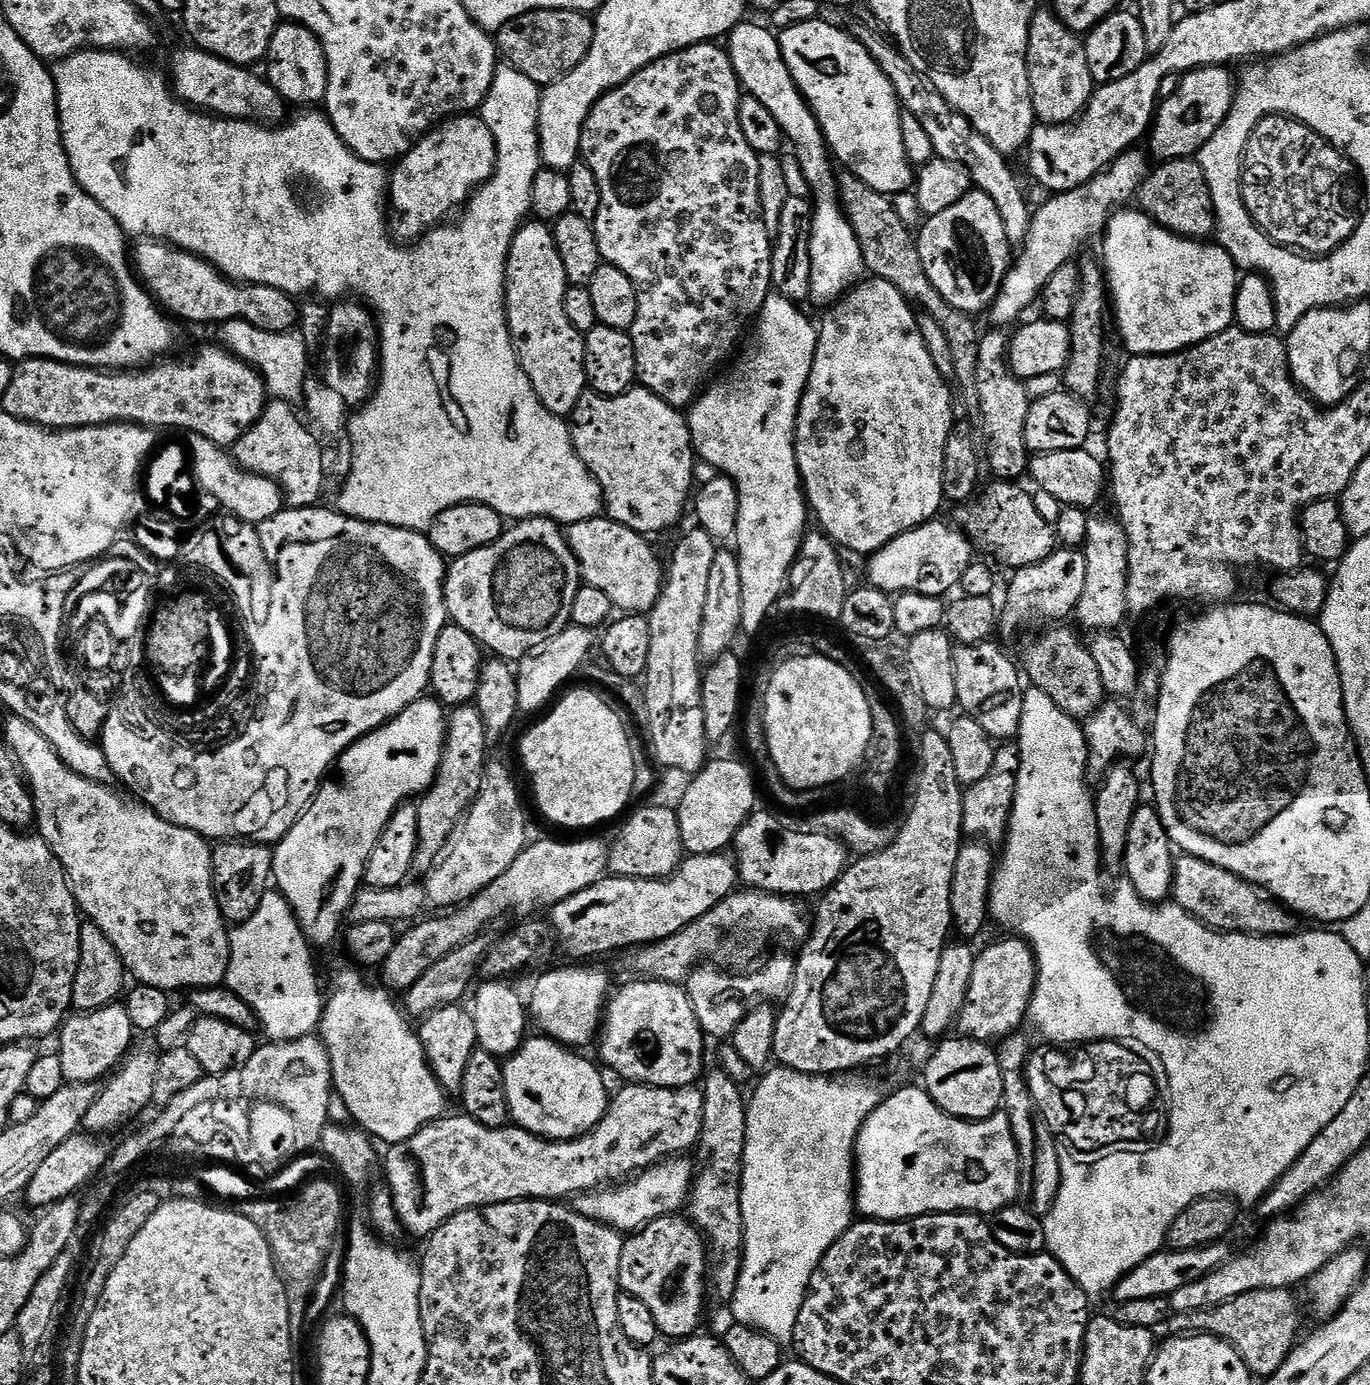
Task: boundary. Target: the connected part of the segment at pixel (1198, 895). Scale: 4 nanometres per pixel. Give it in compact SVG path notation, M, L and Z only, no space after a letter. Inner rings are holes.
M1180 854L1175 861L1171 899L1208 928L1218 932L1245 932L1247 936L1290 936L1297 931L1296 913L1285 908L1279 900L1266 898L1264 889L1257 884L1238 878L1230 874L1230 870L1222 870L1202 858Z

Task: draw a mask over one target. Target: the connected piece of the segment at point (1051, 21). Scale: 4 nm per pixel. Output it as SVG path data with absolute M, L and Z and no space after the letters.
M1041 7L1032 15L1030 34L1028 35L1028 81L1032 105L1036 111L1037 121L1045 124L1071 124L1084 113L1084 107L1090 102L1094 91L1094 81L1090 74L1090 65L1086 62L1086 46L1081 33L1072 32L1056 17L1051 7Z

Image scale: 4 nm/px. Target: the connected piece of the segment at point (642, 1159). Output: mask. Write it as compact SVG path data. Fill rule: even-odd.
M629 1083L627 1086L624 1086L624 1089L617 1096L615 1093L611 1097L606 1114L600 1119L598 1126L594 1126L585 1136L578 1136L575 1140L546 1140L543 1136L536 1136L533 1132L528 1132L519 1126L491 1128L490 1126L482 1126L482 1122L478 1122L474 1118L463 1114L457 1114L457 1116L448 1114L436 1120L433 1124L427 1124L422 1130L418 1130L418 1134L406 1138L401 1144L391 1145L387 1149L388 1156L386 1152L382 1160L382 1176L383 1179L388 1179L386 1181L386 1187L392 1193L392 1205L396 1208L396 1213L400 1219L403 1231L405 1233L413 1232L416 1236L427 1238L432 1233L437 1232L454 1214L465 1212L467 1208L485 1208L491 1204L501 1204L502 1202L510 1202L511 1200L550 1200L560 1202L565 1199L563 1196L575 1198L581 1192L595 1192L598 1188L615 1186L641 1172L645 1172L648 1168L655 1168L663 1160L683 1157L685 1154L688 1154L691 1148L695 1149L699 1145L700 1135L702 1134L703 1109L704 1093L699 1087L651 1088L649 1084Z

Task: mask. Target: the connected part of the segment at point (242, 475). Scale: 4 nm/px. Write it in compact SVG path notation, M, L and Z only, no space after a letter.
M191 435L189 441L192 472L194 468L196 478L202 486L200 488L209 494L211 499L220 500L221 504L230 512L228 514L231 517L246 524L259 526L262 522L268 521L275 514L283 511L286 501L272 500L272 488L268 488L267 478L245 471L229 453L217 447L209 439Z

